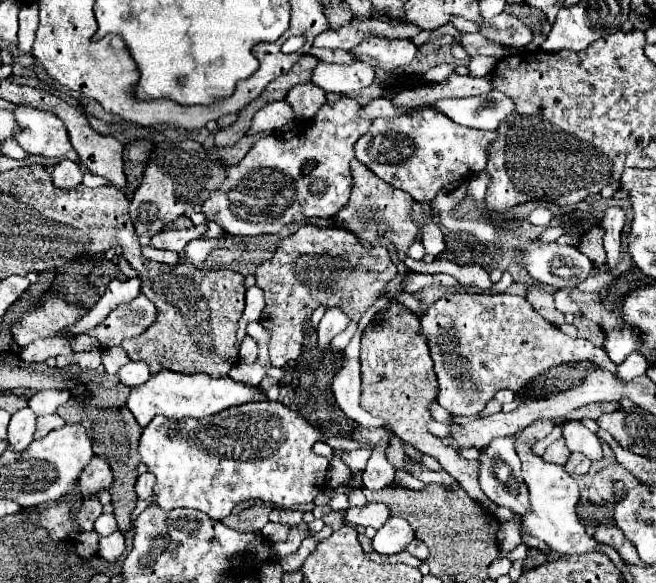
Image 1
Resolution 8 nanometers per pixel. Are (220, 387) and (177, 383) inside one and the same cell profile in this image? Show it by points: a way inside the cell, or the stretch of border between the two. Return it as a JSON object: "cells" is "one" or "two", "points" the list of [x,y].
{"cells":"one","points":[[198,388]]}

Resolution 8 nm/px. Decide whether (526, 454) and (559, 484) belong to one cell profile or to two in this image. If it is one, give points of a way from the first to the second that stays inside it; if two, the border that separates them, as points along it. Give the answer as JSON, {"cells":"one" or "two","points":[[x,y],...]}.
{"cells":"one","points":[[540,474]]}

